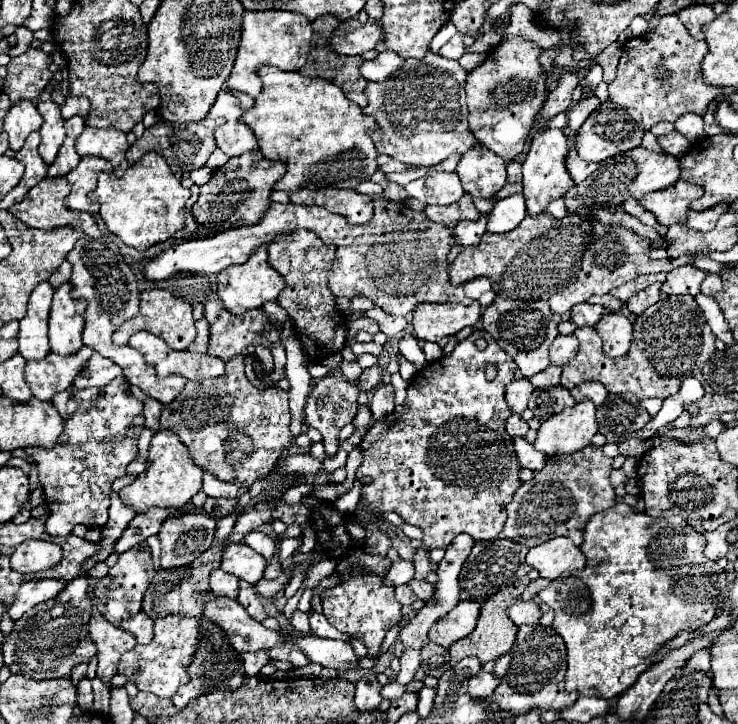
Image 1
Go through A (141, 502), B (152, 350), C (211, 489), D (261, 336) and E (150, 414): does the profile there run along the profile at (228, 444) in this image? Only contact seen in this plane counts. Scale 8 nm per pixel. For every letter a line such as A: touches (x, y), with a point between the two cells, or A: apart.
A: touches (185, 447)
B: touches (210, 377)
C: touches (223, 479)
D: touches (232, 357)
E: touches (159, 416)

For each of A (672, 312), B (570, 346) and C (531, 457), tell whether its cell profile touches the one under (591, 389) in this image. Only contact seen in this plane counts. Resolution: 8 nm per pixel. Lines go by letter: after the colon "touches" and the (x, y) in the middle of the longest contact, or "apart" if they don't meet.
A: touches (593, 381)
B: apart
C: apart

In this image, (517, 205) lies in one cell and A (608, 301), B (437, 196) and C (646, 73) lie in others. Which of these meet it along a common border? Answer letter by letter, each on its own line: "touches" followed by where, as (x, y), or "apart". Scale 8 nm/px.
A: apart
B: apart
C: apart

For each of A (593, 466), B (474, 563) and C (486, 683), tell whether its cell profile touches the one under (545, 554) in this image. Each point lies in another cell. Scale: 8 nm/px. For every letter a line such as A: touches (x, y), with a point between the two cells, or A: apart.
A: touches (557, 536)
B: touches (526, 561)
C: apart

